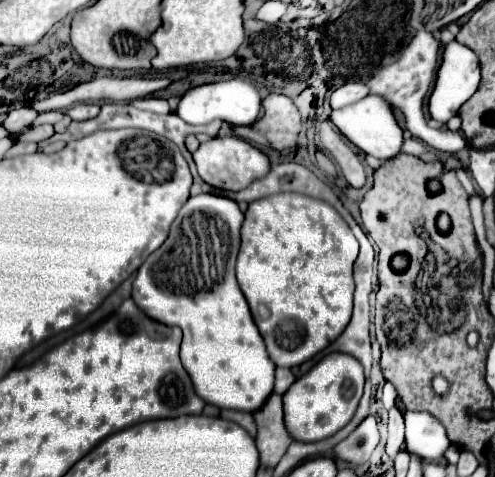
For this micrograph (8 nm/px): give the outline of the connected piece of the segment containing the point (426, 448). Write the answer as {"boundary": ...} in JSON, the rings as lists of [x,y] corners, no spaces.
{"boundary":[[[406,411],[406,447],[426,461],[446,461],[450,439],[446,427],[428,411]]]}

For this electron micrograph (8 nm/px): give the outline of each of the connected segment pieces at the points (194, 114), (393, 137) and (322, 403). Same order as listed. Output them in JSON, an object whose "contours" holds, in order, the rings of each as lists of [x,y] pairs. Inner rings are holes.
{"contours":[[[[228,79],[218,83],[202,83],[184,93],[184,97],[178,103],[176,113],[190,125],[206,125],[214,119],[220,119],[224,123],[236,125],[252,125],[260,113],[260,95],[258,89],[242,79]]],[[[370,93],[364,99],[360,99],[358,103],[346,105],[342,109],[334,109],[330,119],[342,131],[344,137],[348,137],[358,149],[362,149],[368,155],[374,155],[376,159],[384,161],[384,159],[396,157],[402,151],[402,143],[404,143],[402,133],[404,131],[398,125],[398,119],[394,117],[392,105],[384,97],[380,97],[380,95]]],[[[328,353],[306,375],[296,379],[284,393],[284,423],[288,435],[298,443],[316,443],[332,437],[350,423],[364,389],[364,369],[360,361],[344,353]]]]}

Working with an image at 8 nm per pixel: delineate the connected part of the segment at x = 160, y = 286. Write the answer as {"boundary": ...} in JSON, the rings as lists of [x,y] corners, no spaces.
{"boundary":[[[200,193],[196,197],[190,197],[180,209],[176,221],[172,223],[168,239],[138,269],[138,275],[132,285],[132,299],[150,319],[160,321],[164,325],[178,325],[182,329],[184,339],[180,359],[196,387],[196,393],[206,403],[218,405],[222,409],[254,413],[266,403],[268,395],[272,393],[276,365],[266,353],[264,341],[234,277],[242,221],[244,213],[240,211],[238,203],[228,197],[214,193]]]}

